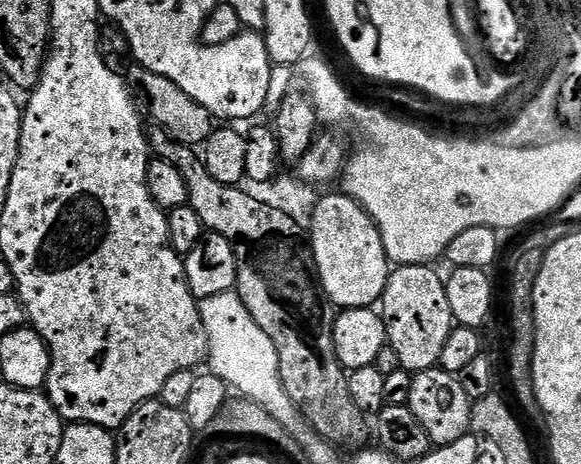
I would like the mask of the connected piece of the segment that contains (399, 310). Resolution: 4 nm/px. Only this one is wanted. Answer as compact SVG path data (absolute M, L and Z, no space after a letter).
M432 265L397 266L390 273L389 283L379 303L385 320L388 345L397 353L400 369L420 372L432 370L441 361L443 344L455 325L451 304L447 302L445 278L433 271Z

